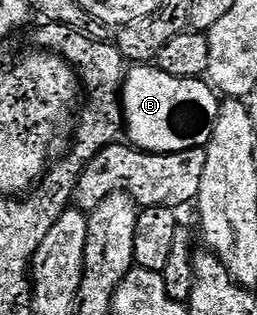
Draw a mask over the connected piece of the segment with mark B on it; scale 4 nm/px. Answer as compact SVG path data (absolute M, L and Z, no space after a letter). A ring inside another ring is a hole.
M138 64L125 79L121 107L124 130L131 145L145 153L177 154L203 143L203 134L220 109L220 100L205 79L171 76L153 65Z

